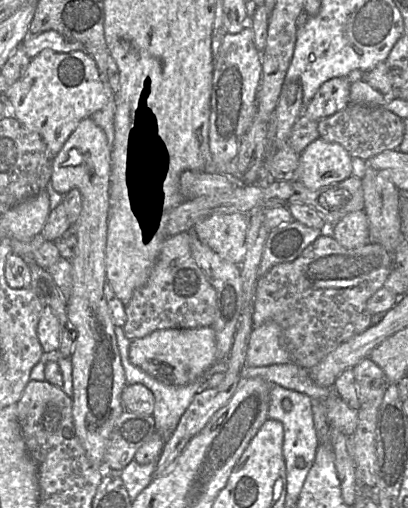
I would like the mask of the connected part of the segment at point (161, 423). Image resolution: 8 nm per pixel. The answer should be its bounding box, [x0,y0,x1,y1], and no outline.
[114,326,225,443]

